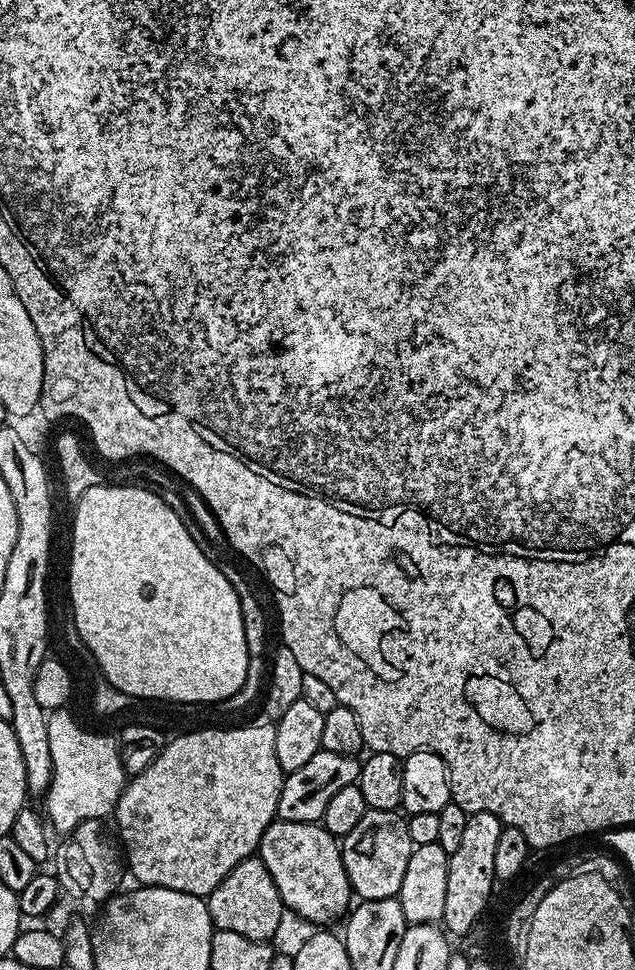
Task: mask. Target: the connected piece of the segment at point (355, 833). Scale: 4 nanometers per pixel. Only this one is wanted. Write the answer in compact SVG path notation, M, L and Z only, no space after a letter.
M369 808L366 814L362 814L358 826L342 837L340 844L342 862L353 893L360 900L399 897L402 878L406 875L406 862L410 862L413 847L407 819L399 811Z

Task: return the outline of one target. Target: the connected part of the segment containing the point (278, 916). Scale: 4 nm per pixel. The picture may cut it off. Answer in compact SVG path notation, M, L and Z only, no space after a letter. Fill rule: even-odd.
M249 858L238 862L230 874L215 890L207 896L208 909L212 915L212 923L221 932L242 934L242 938L271 941L272 935L280 928L286 917L286 909L278 894L278 886L274 886L274 878L270 878L270 870L258 858Z

